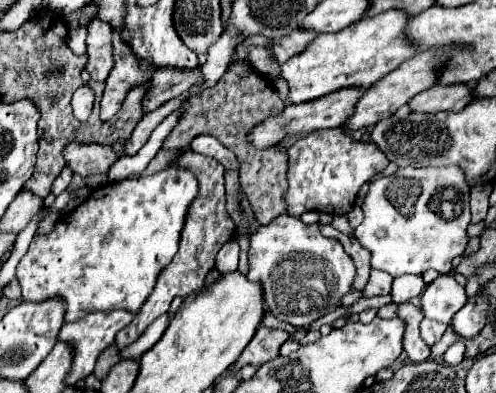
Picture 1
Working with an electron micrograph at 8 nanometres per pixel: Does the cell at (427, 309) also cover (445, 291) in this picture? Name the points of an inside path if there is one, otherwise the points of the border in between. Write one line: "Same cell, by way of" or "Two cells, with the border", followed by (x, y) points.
Same cell, by way of (439, 306)

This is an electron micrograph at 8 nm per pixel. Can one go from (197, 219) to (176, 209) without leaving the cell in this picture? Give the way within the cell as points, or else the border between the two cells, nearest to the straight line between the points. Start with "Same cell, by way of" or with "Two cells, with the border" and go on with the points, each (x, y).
Two cells, with the border (176, 253), (179, 249), (181, 232), (185, 225), (185, 218), (188, 216), (189, 206), (192, 205), (199, 193), (196, 175)

